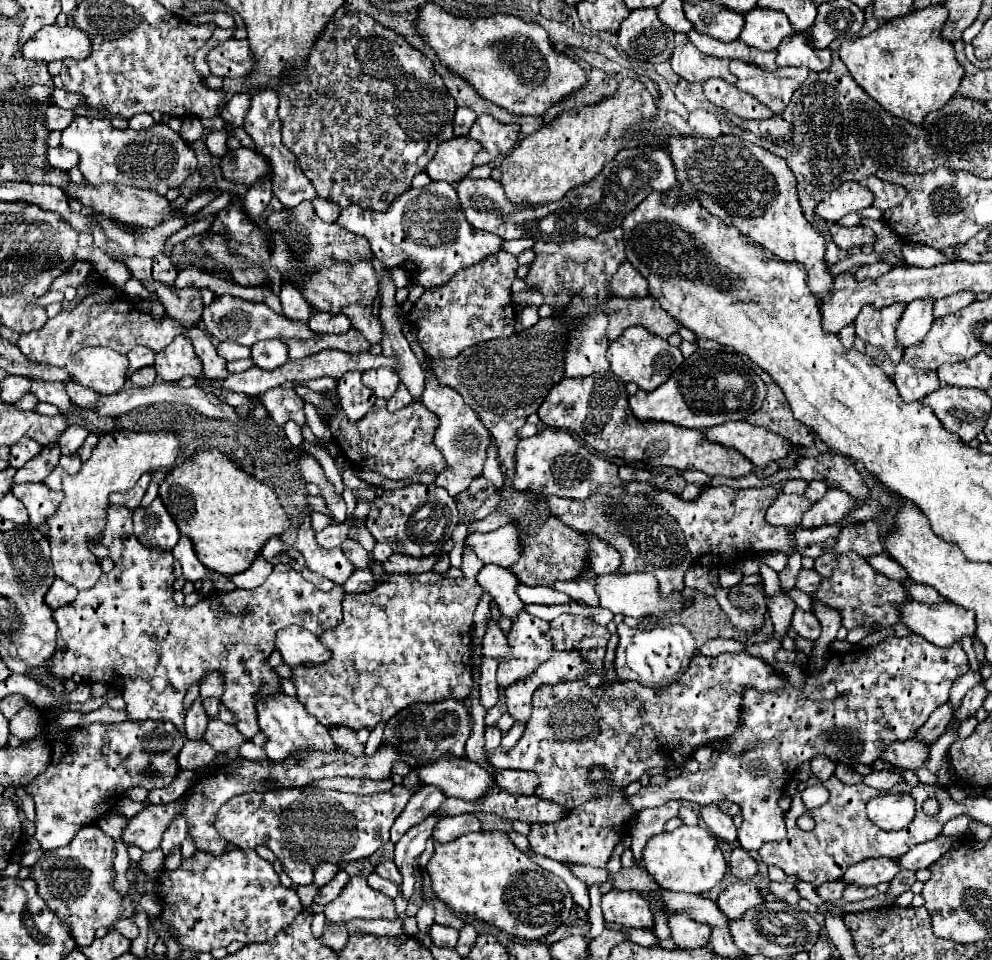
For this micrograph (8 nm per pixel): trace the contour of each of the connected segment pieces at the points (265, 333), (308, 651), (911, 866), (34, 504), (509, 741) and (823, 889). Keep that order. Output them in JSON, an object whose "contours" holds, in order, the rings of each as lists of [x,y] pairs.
{"contours":[[[[215,296],[211,306],[205,306],[203,310],[203,322],[205,322],[205,328],[219,342],[237,342],[243,346],[253,346],[257,340],[267,340],[277,336],[279,338],[313,338],[315,336],[315,332],[311,332],[305,322],[283,318],[263,302],[249,302],[235,296]]],[[[289,626],[277,632],[277,650],[289,668],[301,664],[317,666],[331,658],[329,650],[319,642],[319,638],[315,634],[309,634],[309,630],[301,630],[299,626]]],[[[939,836],[931,842],[925,844],[917,844],[913,850],[909,850],[907,854],[903,854],[897,862],[901,870],[921,870],[921,868],[929,868],[941,854],[945,854],[953,844],[957,844],[957,838],[945,838]]],[[[17,484],[13,494],[25,504],[29,512],[29,524],[43,524],[49,516],[55,514],[63,500],[63,492],[53,492],[45,484]]],[[[513,724],[513,728],[503,736],[503,740],[501,740],[501,748],[503,748],[503,750],[511,750],[511,748],[517,744],[517,740],[521,738],[523,730],[525,730],[525,726],[517,726],[517,724]]],[[[835,880],[835,882],[821,884],[821,886],[817,888],[817,894],[819,894],[819,898],[821,898],[823,902],[833,902],[833,900],[839,900],[839,898],[841,898],[843,888],[845,888],[845,884],[841,884],[839,880]]]]}

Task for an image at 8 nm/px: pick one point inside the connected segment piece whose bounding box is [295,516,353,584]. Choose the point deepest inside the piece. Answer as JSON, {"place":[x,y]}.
{"place":[332,564]}

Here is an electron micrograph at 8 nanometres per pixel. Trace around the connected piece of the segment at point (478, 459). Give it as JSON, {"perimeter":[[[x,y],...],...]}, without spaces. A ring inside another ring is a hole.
{"perimeter":[[[433,378],[427,380],[427,384],[425,384],[423,406],[439,418],[433,444],[443,454],[445,464],[447,464],[447,468],[441,470],[437,474],[437,478],[433,480],[433,486],[441,486],[451,496],[455,496],[455,494],[463,492],[469,486],[469,482],[473,482],[475,478],[481,476],[483,464],[485,464],[485,458],[487,458],[487,448],[491,444],[489,430],[481,424],[481,420],[477,418],[473,408],[463,402],[463,398],[457,390],[449,388],[449,386],[441,386],[441,384],[433,382]],[[459,440],[463,440],[463,442],[459,442]]]}

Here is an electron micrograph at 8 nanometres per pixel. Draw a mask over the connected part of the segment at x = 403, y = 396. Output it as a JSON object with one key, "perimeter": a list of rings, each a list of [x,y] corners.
{"perimeter":[[[401,384],[401,386],[397,388],[397,392],[393,394],[393,400],[387,402],[387,410],[389,410],[389,412],[397,412],[397,410],[409,406],[411,402],[413,402],[413,398],[411,398],[409,390],[405,390],[405,386]]]}

